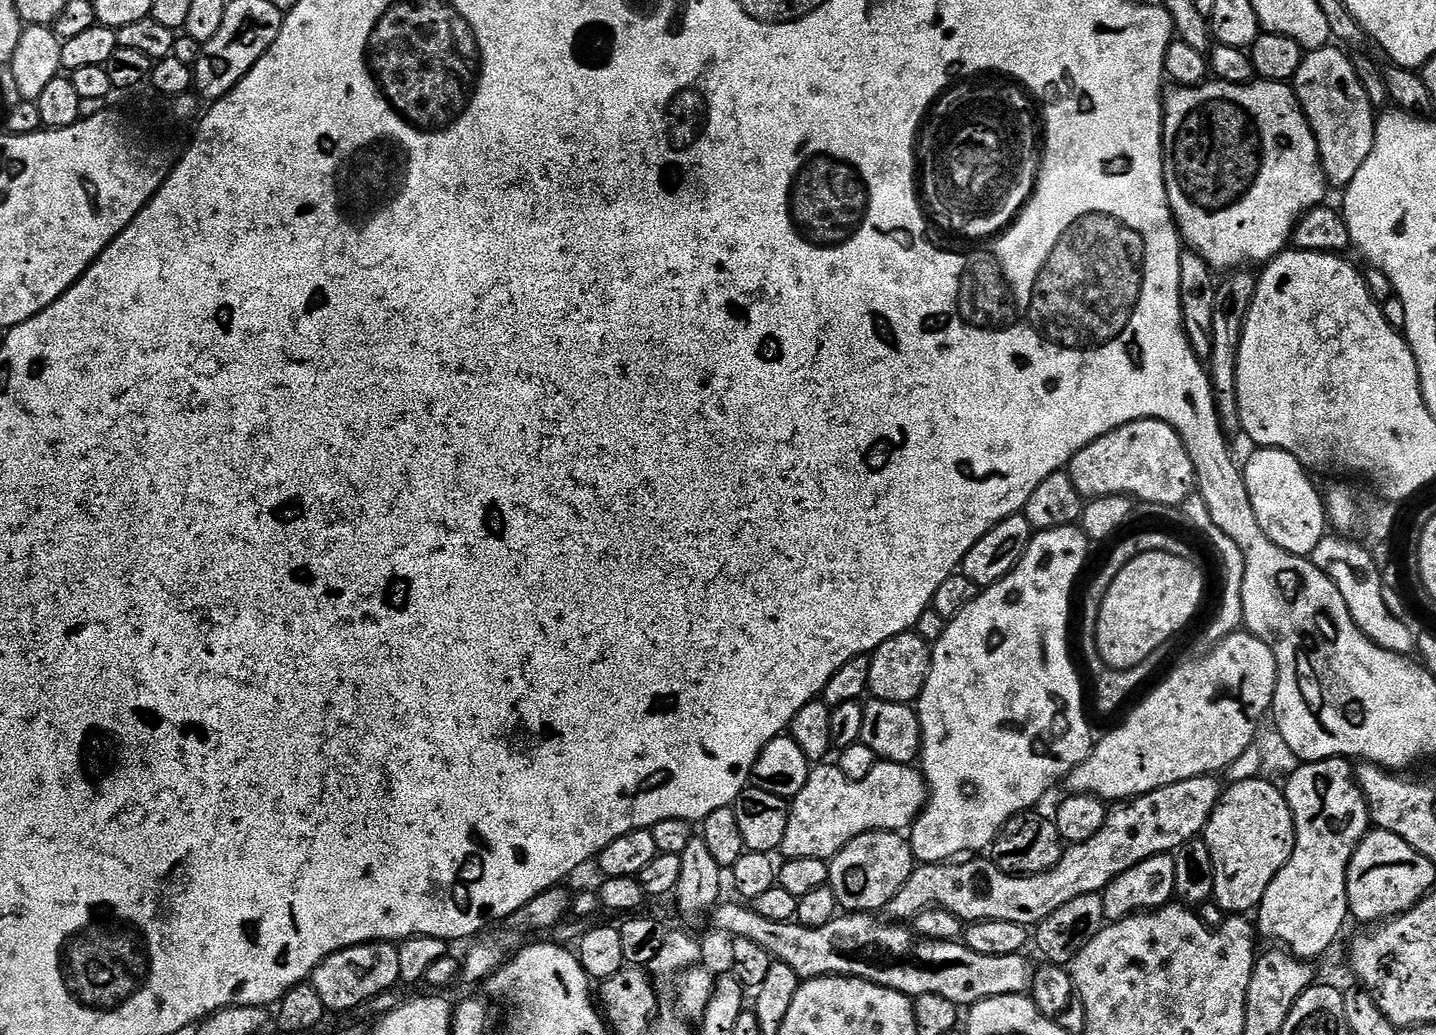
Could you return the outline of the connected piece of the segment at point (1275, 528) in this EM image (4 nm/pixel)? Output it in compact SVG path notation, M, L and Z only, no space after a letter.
M1257 447L1252 451L1256 452L1250 453L1248 461L1242 464L1242 475L1258 526L1266 538L1282 550L1295 556L1311 557L1318 542L1326 535L1326 513L1321 491L1312 485L1313 477L1304 465L1286 450Z

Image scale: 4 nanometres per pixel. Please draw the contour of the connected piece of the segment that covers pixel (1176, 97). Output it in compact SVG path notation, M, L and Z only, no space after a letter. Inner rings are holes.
M1213 79L1211 82L1205 82L1202 84L1194 84L1191 86L1176 86L1173 87L1173 92L1163 97L1162 103L1164 106L1164 186L1166 188L1166 194L1168 195L1168 205L1172 211L1172 219L1176 221L1176 231L1180 234L1180 239L1191 251L1197 253L1208 264L1209 268L1213 270L1219 270L1219 268L1226 268L1225 270L1240 270L1245 266L1252 266L1248 264L1260 264L1259 266L1267 265L1269 260L1272 260L1275 256L1280 255L1289 247L1292 231L1296 228L1297 221L1304 213L1308 212L1312 208L1319 208L1325 203L1324 195L1330 192L1330 185L1327 180L1324 179L1324 171L1320 165L1320 151L1316 145L1316 139L1312 133L1312 128L1308 125L1308 119L1304 117L1304 111L1300 108L1300 103L1296 101L1296 93L1292 90L1291 83L1285 82L1279 84L1273 80L1257 79L1251 84L1228 84L1225 80Z

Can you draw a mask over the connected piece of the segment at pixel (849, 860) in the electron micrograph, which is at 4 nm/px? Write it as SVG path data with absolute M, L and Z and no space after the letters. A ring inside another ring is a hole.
M876 831L862 834L854 838L846 847L841 849L835 857L830 860L828 870L828 884L834 895L837 905L845 913L863 912L865 914L876 914L887 909L888 903L898 894L898 890L907 882L914 867L912 846L907 839L903 840L900 832Z

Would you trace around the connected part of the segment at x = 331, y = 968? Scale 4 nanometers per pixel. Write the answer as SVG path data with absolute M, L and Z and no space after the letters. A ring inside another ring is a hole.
M392 942L359 944L353 948L343 948L324 957L324 960L312 971L310 983L318 990L325 1009L329 1013L346 1012L359 1004L367 1005L375 996L391 992L401 983L398 974L398 947Z

